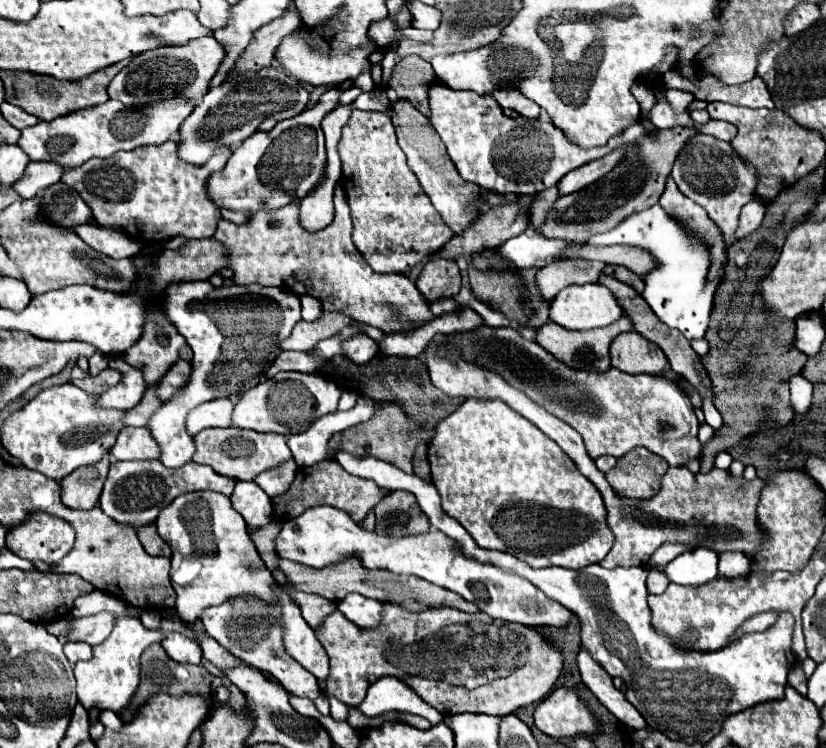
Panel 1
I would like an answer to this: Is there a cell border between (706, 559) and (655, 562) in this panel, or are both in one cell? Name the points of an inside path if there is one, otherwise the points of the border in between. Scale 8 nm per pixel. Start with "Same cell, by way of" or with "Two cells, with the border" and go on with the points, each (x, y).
Two cells, with the border (659, 572), (667, 564), (669, 564), (669, 562), (671, 562), (673, 558), (676, 558), (677, 556), (683, 554), (683, 552), (688, 552), (692, 549)

